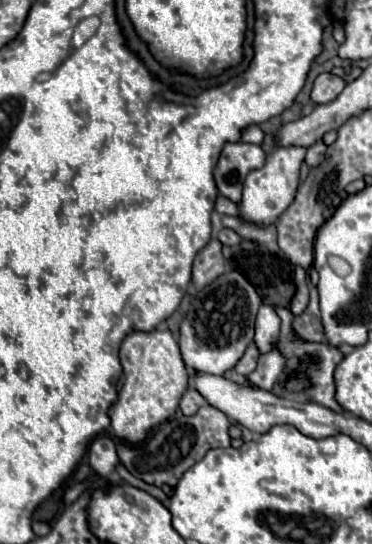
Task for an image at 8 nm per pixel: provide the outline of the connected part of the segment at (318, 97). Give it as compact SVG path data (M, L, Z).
M323 72L315 78L313 82L313 90L311 90L311 100L315 104L327 104L333 98L337 98L337 94L341 94L341 90L345 88L345 80L331 74L331 72Z

